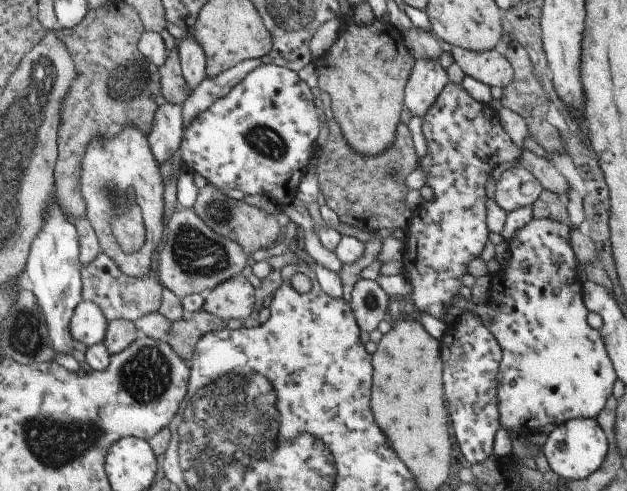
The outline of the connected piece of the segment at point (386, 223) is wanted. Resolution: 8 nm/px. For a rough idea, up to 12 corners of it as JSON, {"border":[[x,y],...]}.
{"border":[[329,105],[317,177],[341,222],[406,229],[420,166],[409,124],[376,157],[353,149]]}

